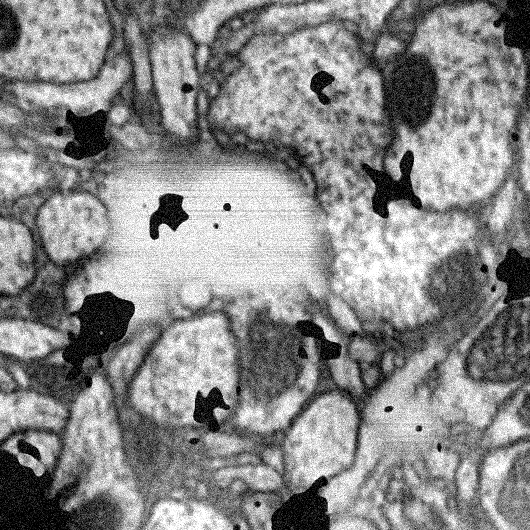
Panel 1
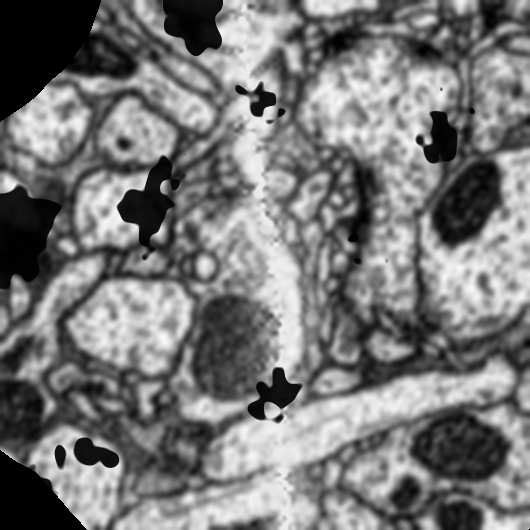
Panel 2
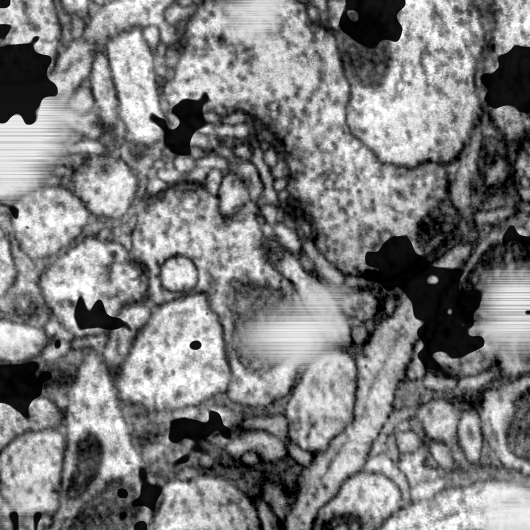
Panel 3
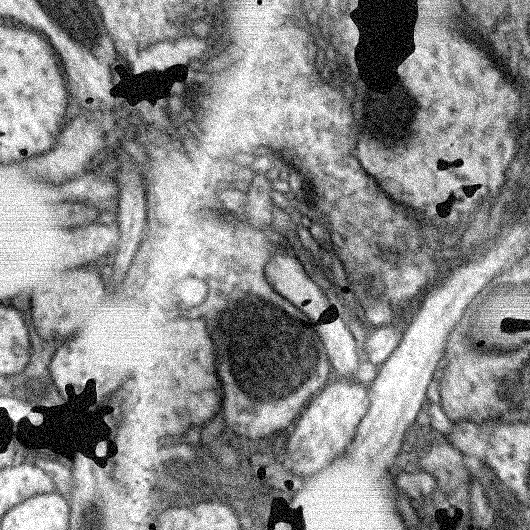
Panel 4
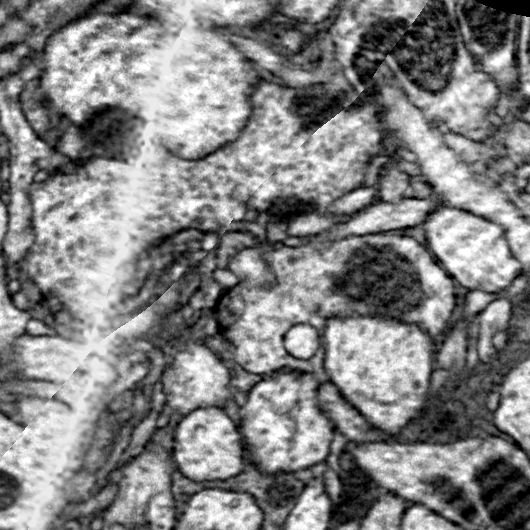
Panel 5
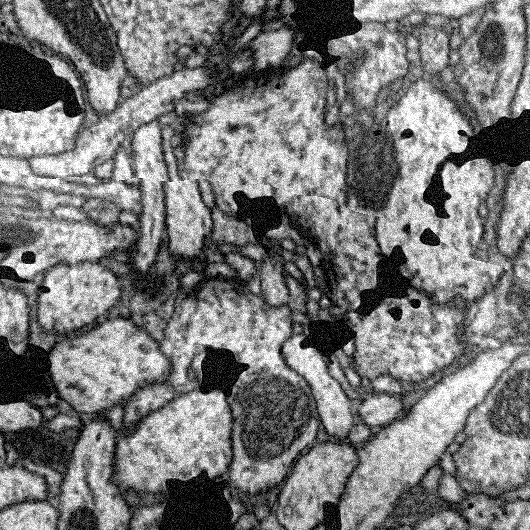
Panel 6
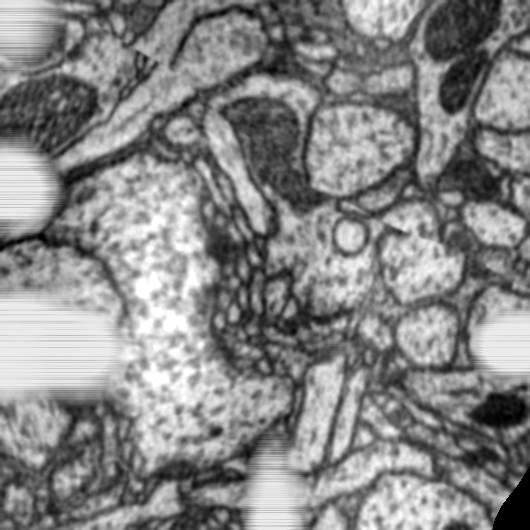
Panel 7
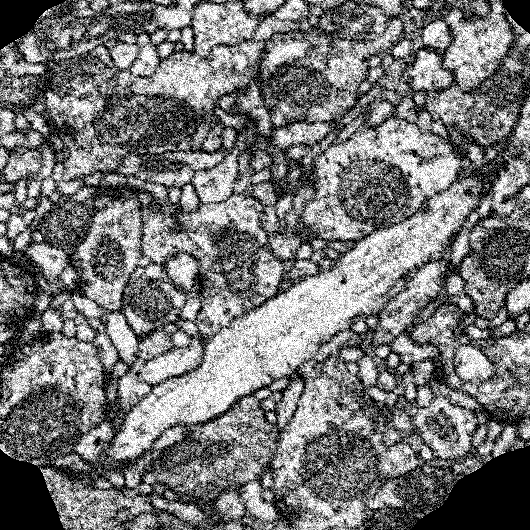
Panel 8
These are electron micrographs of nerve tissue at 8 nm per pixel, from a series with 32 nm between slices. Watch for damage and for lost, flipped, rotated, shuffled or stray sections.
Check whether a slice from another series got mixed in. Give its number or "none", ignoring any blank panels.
8

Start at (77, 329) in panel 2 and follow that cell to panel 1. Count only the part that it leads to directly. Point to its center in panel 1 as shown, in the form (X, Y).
(192, 376)

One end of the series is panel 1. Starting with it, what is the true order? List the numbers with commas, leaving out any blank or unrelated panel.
1, 5, 3, 7, 6, 4, 2

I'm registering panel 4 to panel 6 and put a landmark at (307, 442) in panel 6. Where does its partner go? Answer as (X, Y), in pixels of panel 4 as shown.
(317, 385)

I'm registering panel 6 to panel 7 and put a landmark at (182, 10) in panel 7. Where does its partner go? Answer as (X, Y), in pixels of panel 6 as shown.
(355, 518)

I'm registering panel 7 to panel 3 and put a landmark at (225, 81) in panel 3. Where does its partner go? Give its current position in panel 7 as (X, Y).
(235, 397)

